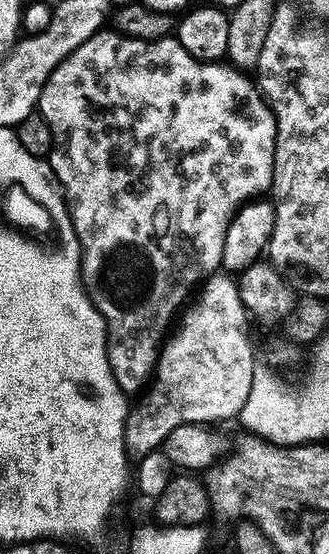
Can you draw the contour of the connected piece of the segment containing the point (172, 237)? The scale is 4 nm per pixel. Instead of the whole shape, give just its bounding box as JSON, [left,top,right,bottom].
[37,28,275,396]

